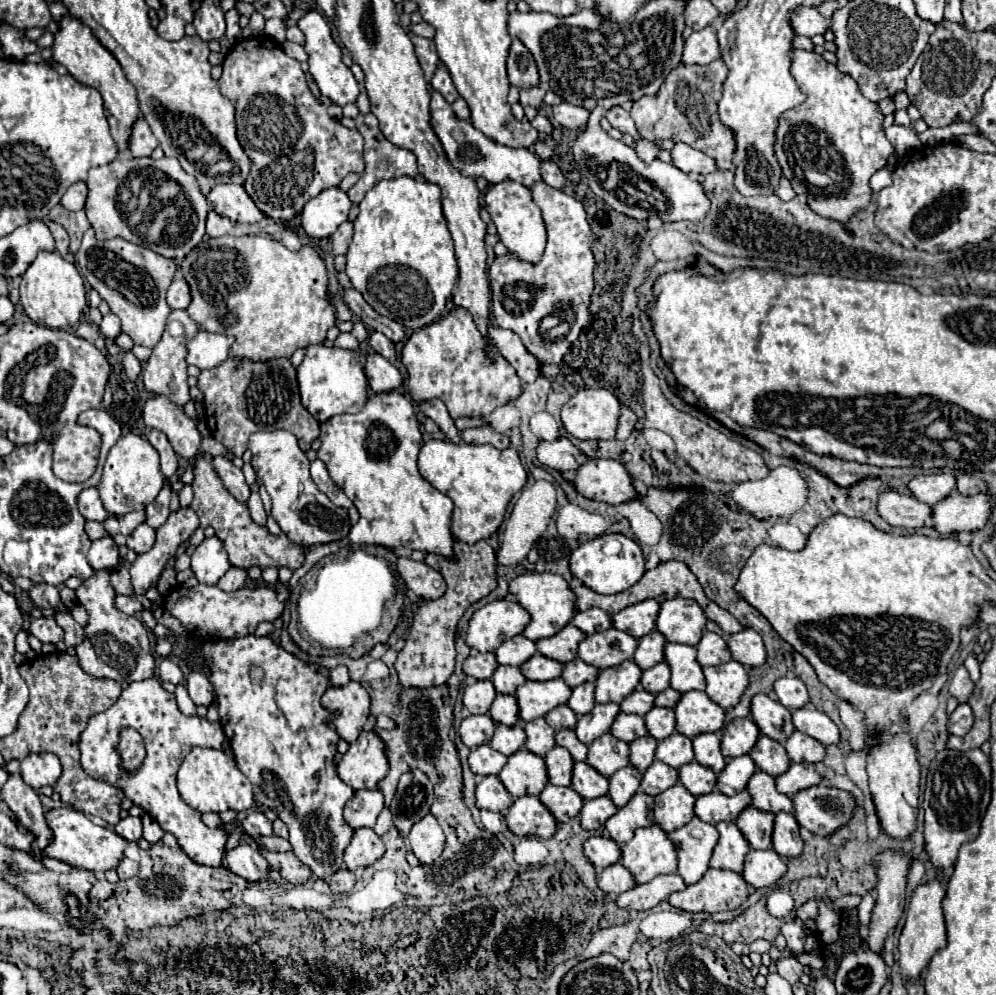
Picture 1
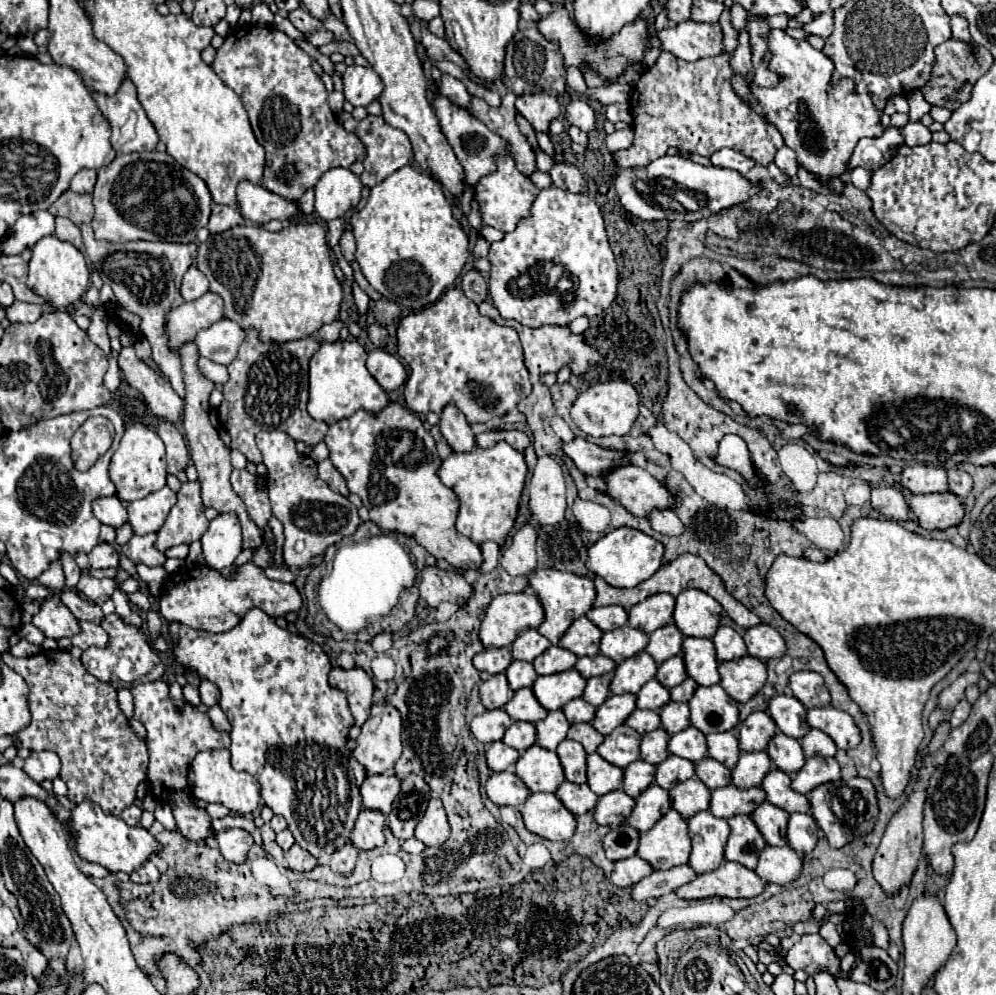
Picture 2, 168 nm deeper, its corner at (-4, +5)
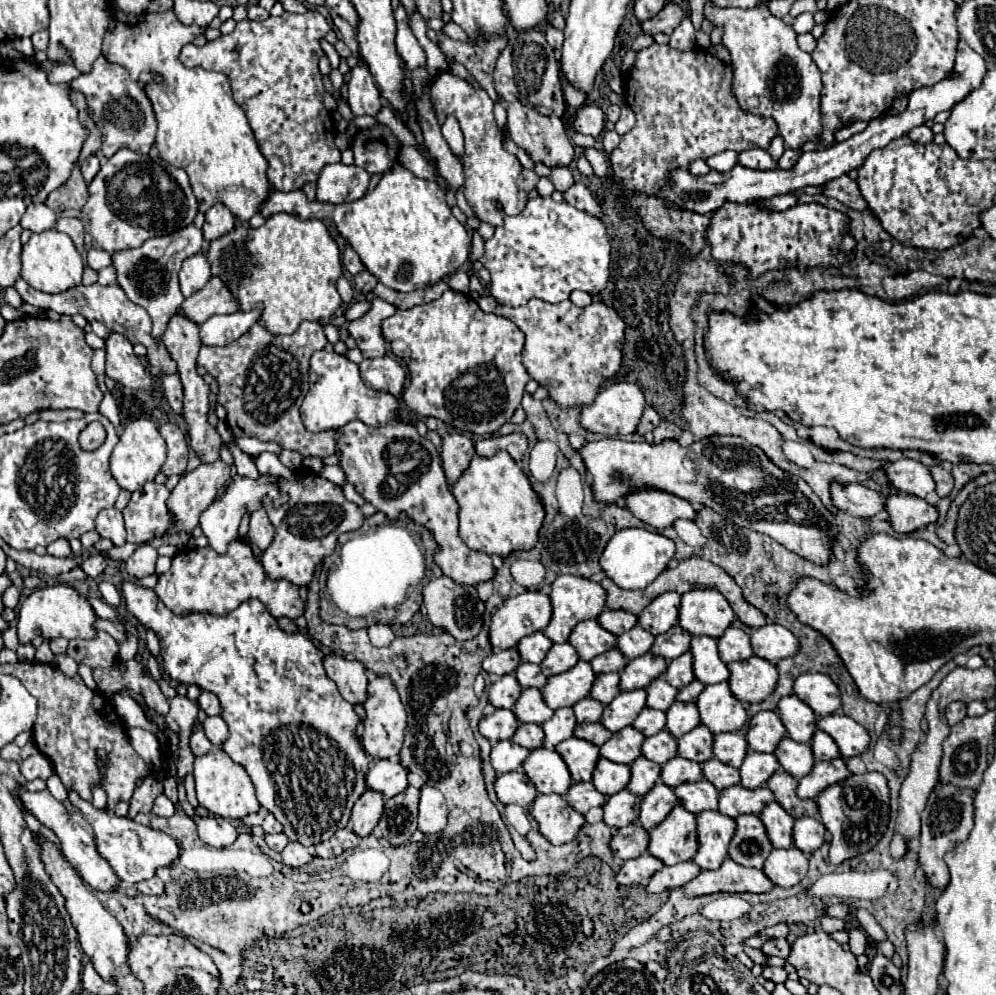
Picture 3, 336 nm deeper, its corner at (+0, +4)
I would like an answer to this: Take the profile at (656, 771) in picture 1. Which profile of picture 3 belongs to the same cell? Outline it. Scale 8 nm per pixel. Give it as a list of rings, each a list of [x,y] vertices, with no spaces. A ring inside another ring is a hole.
[[[674,756],[672,760],[668,760],[662,766],[662,774],[660,774],[660,780],[670,788],[676,788],[676,784],[684,784],[684,782],[696,782],[702,778],[704,778],[702,766],[682,756]]]

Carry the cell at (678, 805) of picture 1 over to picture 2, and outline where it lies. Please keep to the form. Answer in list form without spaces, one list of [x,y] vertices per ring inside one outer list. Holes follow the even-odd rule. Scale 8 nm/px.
[[[696,775],[684,783],[676,783],[676,787],[670,789],[672,807],[684,819],[690,819],[698,811],[706,811],[710,807],[710,797],[712,791]]]

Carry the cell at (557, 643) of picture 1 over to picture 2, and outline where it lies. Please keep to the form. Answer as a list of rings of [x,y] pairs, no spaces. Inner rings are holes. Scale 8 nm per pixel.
[[[578,617],[560,639],[560,647],[570,649],[578,657],[594,657],[600,653],[600,635],[604,635],[588,617]]]

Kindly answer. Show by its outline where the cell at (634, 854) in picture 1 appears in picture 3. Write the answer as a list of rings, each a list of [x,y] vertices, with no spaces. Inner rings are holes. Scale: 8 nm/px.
[[[678,804],[654,830],[650,830],[648,852],[666,866],[692,860],[696,854],[696,816]]]

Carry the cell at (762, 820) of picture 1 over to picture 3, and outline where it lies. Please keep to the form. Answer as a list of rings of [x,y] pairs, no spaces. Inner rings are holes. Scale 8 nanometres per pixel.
[[[778,802],[768,804],[760,812],[760,820],[762,820],[766,834],[774,848],[790,848],[792,846],[794,818],[788,812],[784,812],[784,808]]]

